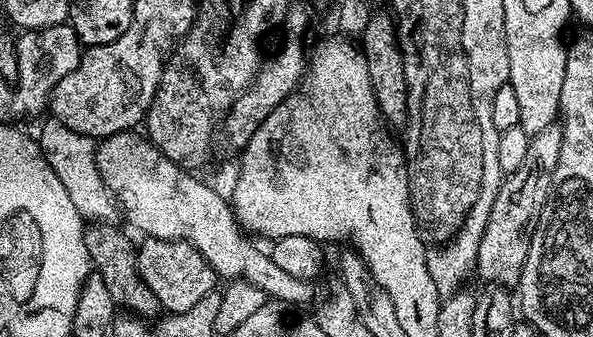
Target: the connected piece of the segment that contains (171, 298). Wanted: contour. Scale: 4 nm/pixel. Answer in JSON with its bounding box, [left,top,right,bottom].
[137,237,219,314]

